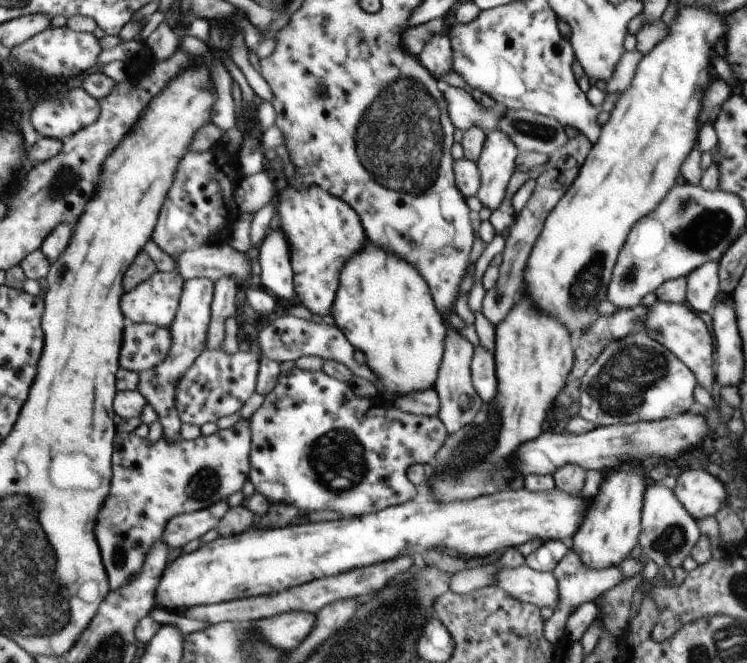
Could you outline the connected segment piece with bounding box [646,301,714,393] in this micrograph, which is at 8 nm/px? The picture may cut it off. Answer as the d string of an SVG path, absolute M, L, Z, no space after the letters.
M656 301L646 312L646 331L662 346L669 348L697 377L697 383L709 393L714 384L714 342L706 324L686 303L666 304Z

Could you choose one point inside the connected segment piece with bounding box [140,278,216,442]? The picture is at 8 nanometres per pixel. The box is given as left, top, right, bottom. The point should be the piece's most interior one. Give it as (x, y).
(190, 331)

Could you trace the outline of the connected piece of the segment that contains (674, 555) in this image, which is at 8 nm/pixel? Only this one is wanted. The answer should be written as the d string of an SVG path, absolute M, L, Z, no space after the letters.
M662 482L646 486L644 508L642 509L642 534L641 541L644 558L656 562L662 570L673 571L681 566L697 542L702 538L700 527L693 516L686 510L684 504L674 491Z

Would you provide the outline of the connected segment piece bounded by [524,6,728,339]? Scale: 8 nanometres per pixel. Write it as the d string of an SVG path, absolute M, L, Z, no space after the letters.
M680 8L670 24L668 36L640 60L630 87L620 93L610 119L604 125L601 140L592 145L576 180L548 214L524 268L524 292L528 292L546 314L561 319L569 327L573 339L597 321L597 307L607 300L606 286L614 262L632 226L661 205L676 185L684 160L694 150L700 132L702 98L712 84L710 66L716 52L714 48L726 34L728 26L724 16L712 10Z

